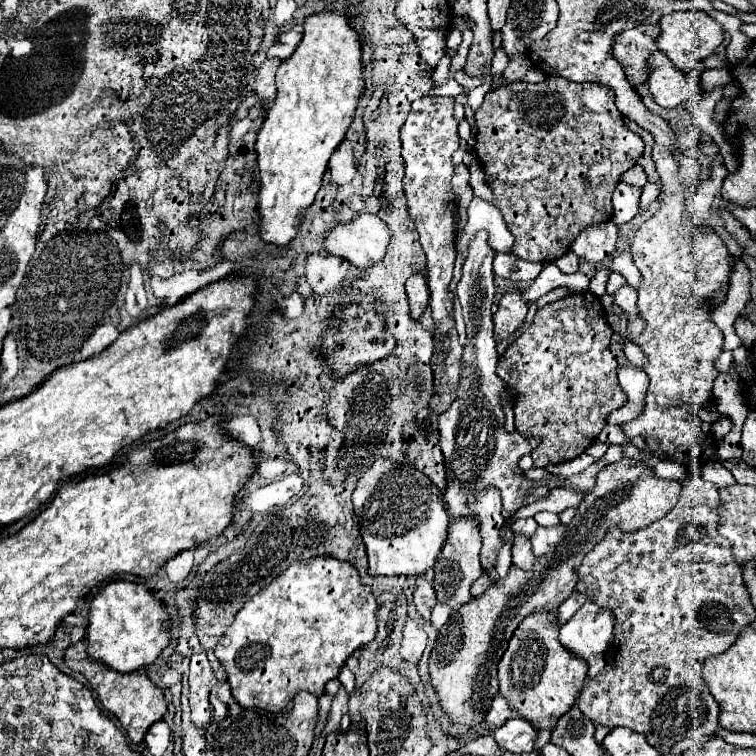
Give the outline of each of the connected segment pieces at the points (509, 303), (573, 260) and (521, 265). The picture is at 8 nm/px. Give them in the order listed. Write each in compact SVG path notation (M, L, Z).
M511 290L505 292L499 300L499 310L497 314L493 314L493 322L495 322L495 338L507 338L511 336L525 320L527 316L527 300L523 298L521 290Z
M567 252L567 254L563 254L555 264L559 266L561 272L565 272L565 274L573 274L573 272L577 272L579 258L577 258L573 252Z
M499 252L495 254L493 270L497 276L511 278L513 282L533 282L541 274L543 264L521 260L509 252Z

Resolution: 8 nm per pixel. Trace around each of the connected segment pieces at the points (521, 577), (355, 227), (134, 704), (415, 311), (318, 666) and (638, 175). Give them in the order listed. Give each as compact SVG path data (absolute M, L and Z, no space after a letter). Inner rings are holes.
M621 458L619 462L601 468L595 488L583 498L555 552L535 558L531 570L511 564L503 582L491 582L481 596L471 598L453 612L447 624L439 630L429 658L429 674L443 710L461 726L475 728L485 718L499 688L497 664L519 622L535 608L555 610L563 600L567 600L567 596L571 596L583 558L591 548L595 548L595 544L599 544L599 540L603 540L603 536L607 536L611 528L619 528L621 532L647 528L675 506L679 492L681 482L657 478L643 462ZM619 466L625 466L625 472Z
M359 214L347 224L337 224L325 236L325 250L357 268L377 264L385 256L391 232L375 214Z
M79 640L75 646L69 646L67 652L65 652L65 664L75 670L75 672L81 672L91 688L97 692L97 698L99 702L103 704L105 710L109 710L113 716L117 716L117 720L121 722L121 726L125 728L127 736L133 740L133 742L141 742L147 734L147 730L151 728L151 724L163 720L165 712L167 712L167 702L165 702L165 696L163 696L163 690L157 688L149 678L147 674L143 672L129 672L129 674L121 674L121 672L115 672L111 670L107 664L103 662L95 662L87 656L85 652L85 640Z
M413 274L413 276L407 280L405 290L407 290L409 306L411 306L411 316L413 316L415 320L419 320L421 314L425 312L425 308L427 308L427 302L429 302L429 288L427 288L425 276Z
M315 556L307 562L295 562L281 572L267 588L255 594L237 614L227 632L215 646L215 656L227 672L233 698L243 708L261 708L267 712L287 712L297 692L307 690L323 694L323 686L339 674L345 660L361 646L371 642L377 632L377 602L371 588L361 584L351 564L337 558Z
M635 164L631 170L627 170L627 172L623 174L623 182L627 182L627 184L633 184L633 186L639 186L639 188L643 188L643 186L647 184L647 174L643 172L643 168L641 168L639 164Z

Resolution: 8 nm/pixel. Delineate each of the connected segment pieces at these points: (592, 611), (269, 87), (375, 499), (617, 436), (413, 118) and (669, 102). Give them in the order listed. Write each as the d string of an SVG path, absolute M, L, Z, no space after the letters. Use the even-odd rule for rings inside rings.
M585 602L559 630L561 644L581 658L601 654L613 638L613 616L595 602Z
M271 58L259 66L259 72L255 78L255 94L259 96L259 100L275 98L275 72L279 64L281 64L279 58Z
M379 458L359 478L353 492L353 506L367 548L369 574L409 576L433 568L447 538L449 514L445 512L437 486L423 472L403 462Z
M605 426L599 436L597 436L597 442L603 442L603 444L625 444L627 438L621 430L621 426Z
M423 96L415 100L401 128L401 142L403 142L401 156L409 172L419 172L429 178L447 176L453 170L451 156L461 144L457 122L453 118L453 98L451 96Z
M659 50L649 52L647 64L651 70L647 88L661 108L677 108L701 90L701 82L677 72L677 68L671 66L669 58Z

